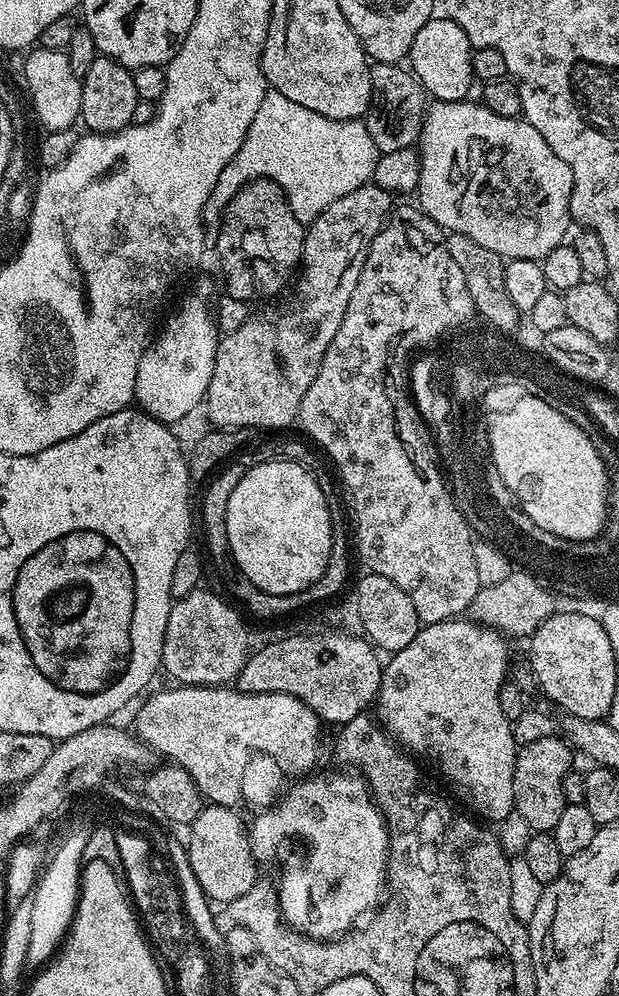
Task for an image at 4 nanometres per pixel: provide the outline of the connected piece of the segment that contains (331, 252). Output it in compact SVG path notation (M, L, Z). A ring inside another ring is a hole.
M369 182L346 194L346 198L330 202L330 206L326 206L326 210L322 210L318 218L307 225L304 233L304 258L300 261L298 275L290 291L265 303L268 304L265 308L260 308L257 312L255 309L248 320L238 326L238 330L221 335L214 374L210 378L206 397L209 425L217 429L256 430L284 428L287 424L297 423L302 398L306 390L310 390L310 382L314 382L318 366L322 366L322 358L330 342L334 342L334 334L338 334L338 326L342 326L342 318L346 314L346 306L350 306L354 286L358 286L366 254L393 211L392 200L393 193Z

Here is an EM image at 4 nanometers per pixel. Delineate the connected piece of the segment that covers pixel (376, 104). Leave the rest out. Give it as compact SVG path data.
M373 63L370 68L370 82L372 83L372 101L368 104L368 111L363 117L363 122L370 130L370 138L374 138L377 153L413 147L419 141L420 128L424 125L426 111L424 87L407 67L400 64Z

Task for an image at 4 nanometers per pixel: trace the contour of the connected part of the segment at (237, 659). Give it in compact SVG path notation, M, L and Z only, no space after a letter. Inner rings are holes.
M199 588L184 595L172 603L167 618L166 634L163 636L163 658L161 669L164 674L176 679L179 685L193 687L222 686L235 681L236 676L244 669L250 655L248 632L237 610L226 604L218 595Z

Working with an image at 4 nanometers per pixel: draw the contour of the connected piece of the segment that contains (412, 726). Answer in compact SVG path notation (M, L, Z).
M468 618L425 624L406 650L398 650L387 657L380 674L379 723L413 757L425 756L433 760L440 767L441 774L473 808L471 811L484 822L502 821L516 807L514 766L518 745L514 742L512 725L502 714L499 701L499 691L509 679L507 643L509 641L495 628L485 628Z

